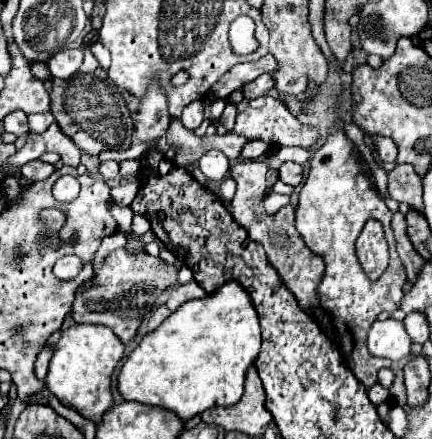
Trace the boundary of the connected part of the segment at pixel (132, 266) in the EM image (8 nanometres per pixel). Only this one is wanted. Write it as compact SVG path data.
M119 247L111 251L103 267L95 271L95 281L89 291L79 293L73 303L71 317L75 323L99 323L113 329L113 333L123 341L129 343L141 325L143 317L153 309L155 299L169 287L177 283L179 269L161 261L159 257L151 257L145 251L127 251L127 247Z

